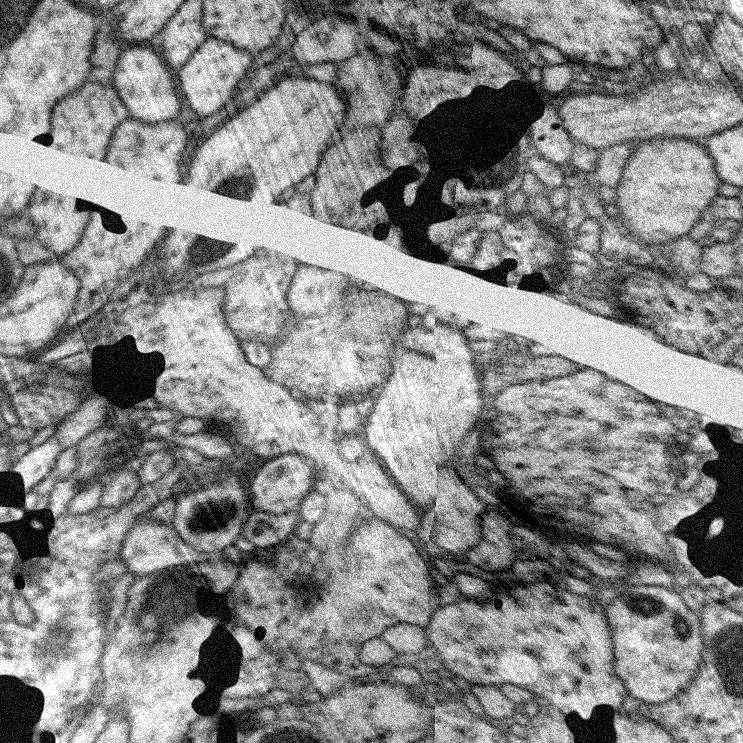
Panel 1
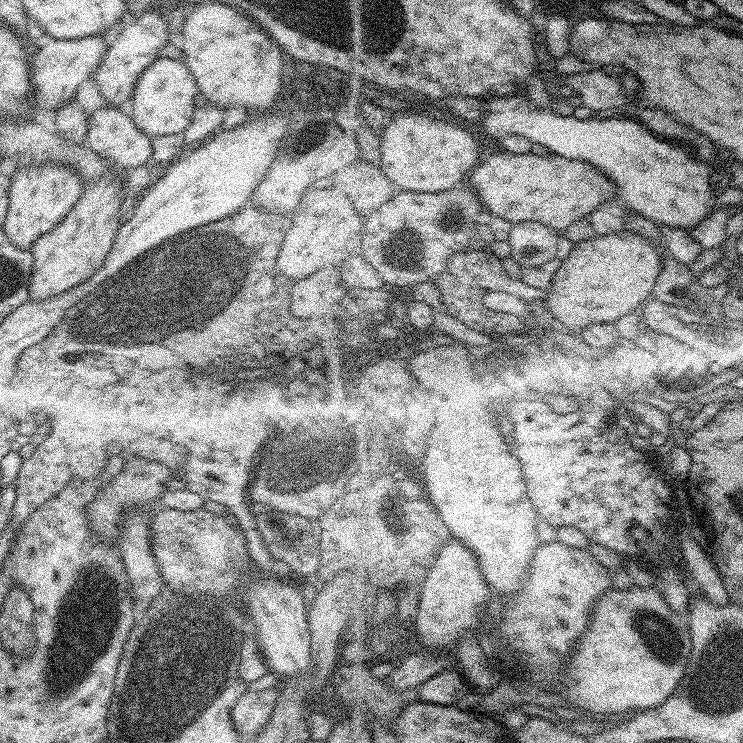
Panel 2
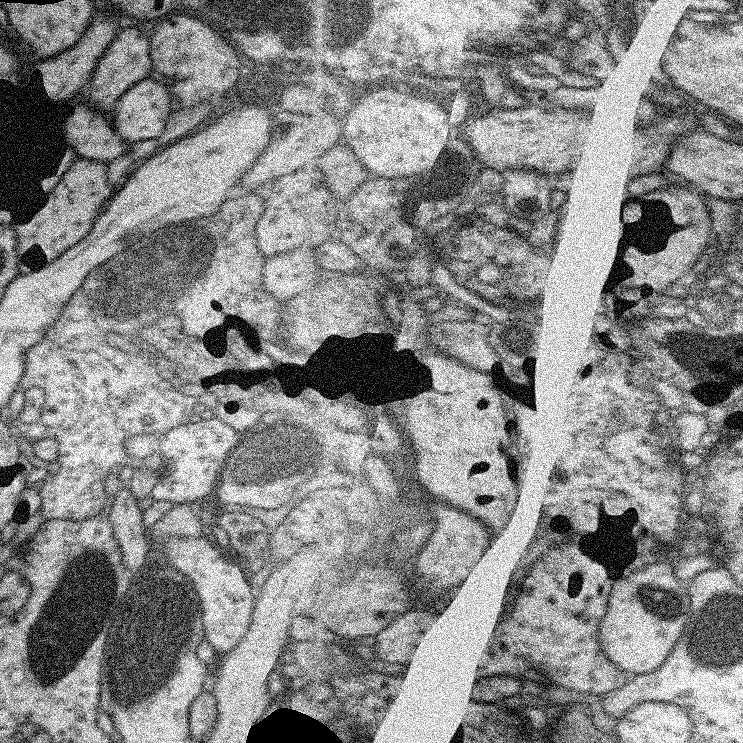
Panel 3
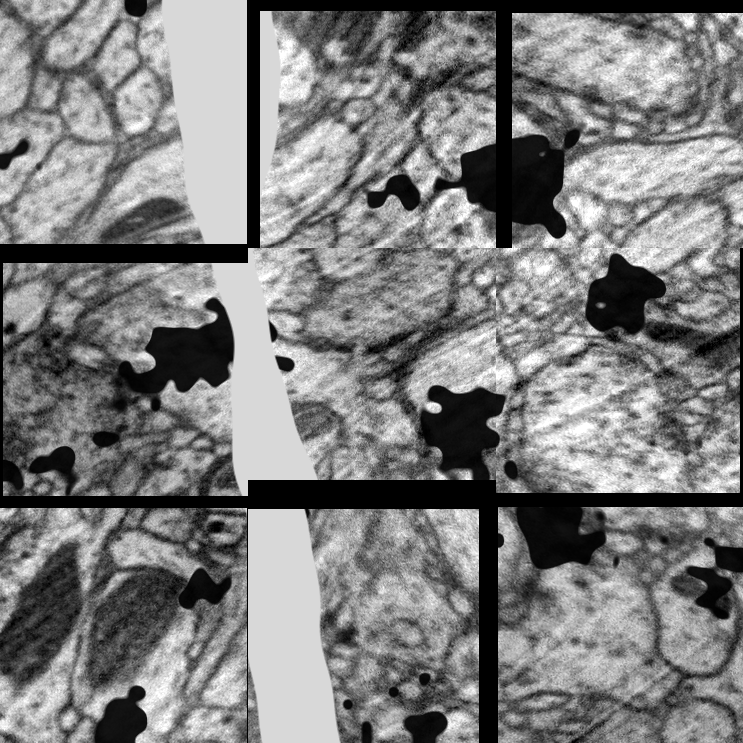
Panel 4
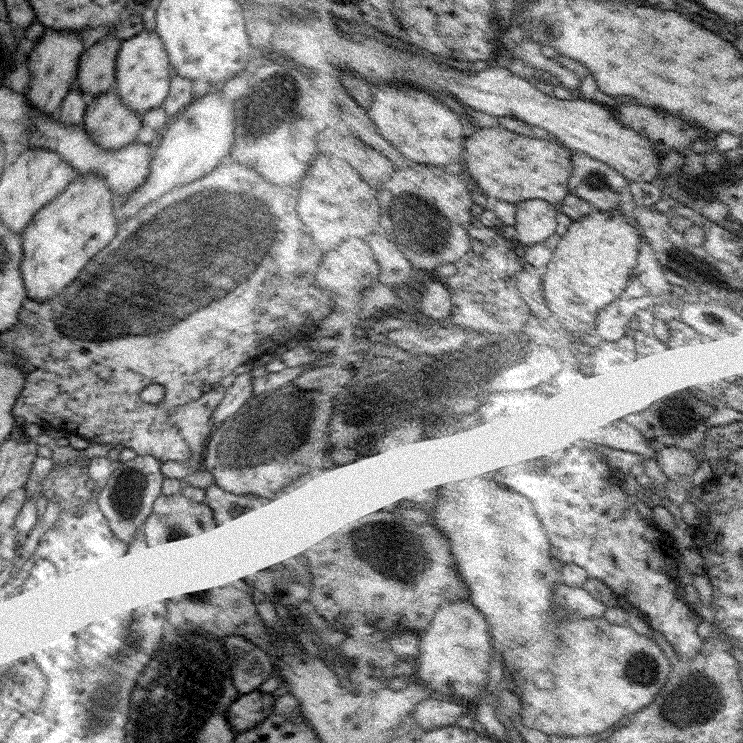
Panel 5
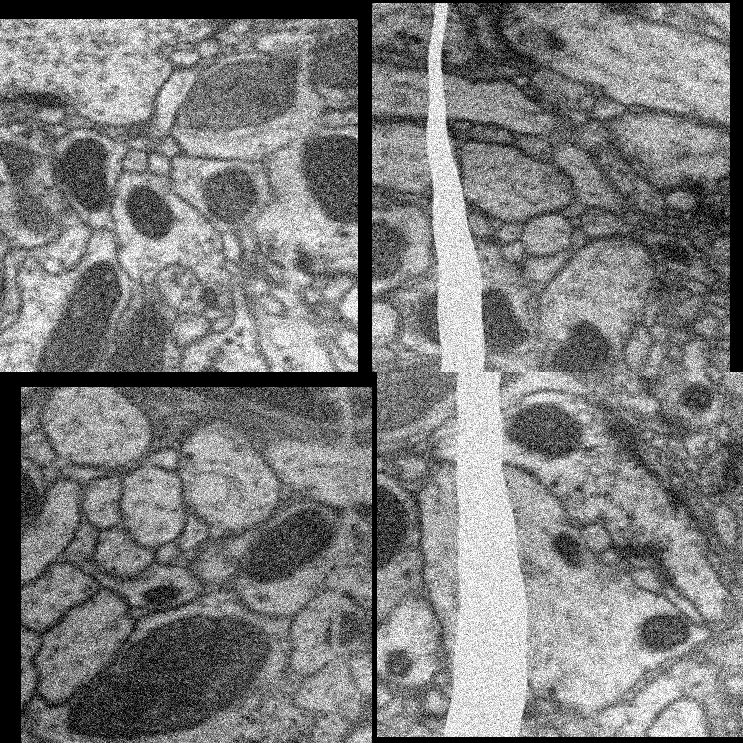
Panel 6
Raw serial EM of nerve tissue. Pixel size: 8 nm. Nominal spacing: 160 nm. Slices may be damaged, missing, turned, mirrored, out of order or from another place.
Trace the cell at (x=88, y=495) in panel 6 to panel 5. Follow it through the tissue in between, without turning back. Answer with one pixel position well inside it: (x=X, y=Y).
(x=96, y=72)

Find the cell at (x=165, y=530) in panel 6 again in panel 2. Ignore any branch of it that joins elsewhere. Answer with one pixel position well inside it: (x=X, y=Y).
(x=163, y=102)

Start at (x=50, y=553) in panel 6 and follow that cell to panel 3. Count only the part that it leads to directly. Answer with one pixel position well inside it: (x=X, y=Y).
(x=51, y=81)

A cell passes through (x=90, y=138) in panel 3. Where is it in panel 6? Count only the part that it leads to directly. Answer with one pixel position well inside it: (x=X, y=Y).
(x=117, y=555)

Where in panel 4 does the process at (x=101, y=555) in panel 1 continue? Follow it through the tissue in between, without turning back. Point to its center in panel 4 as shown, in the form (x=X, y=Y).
(x=10, y=674)

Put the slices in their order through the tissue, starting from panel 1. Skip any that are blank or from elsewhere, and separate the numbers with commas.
1, 4, 3, 2, 5, 6

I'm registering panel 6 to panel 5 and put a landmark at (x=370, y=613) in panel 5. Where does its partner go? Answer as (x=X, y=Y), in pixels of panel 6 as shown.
(x=304, y=237)

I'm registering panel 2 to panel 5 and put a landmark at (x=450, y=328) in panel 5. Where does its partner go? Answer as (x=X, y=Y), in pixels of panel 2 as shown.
(x=429, y=346)

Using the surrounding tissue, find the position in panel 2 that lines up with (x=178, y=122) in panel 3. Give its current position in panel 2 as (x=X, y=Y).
(x=212, y=108)

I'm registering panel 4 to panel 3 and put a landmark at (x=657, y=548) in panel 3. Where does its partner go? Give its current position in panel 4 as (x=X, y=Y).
(x=681, y=544)

